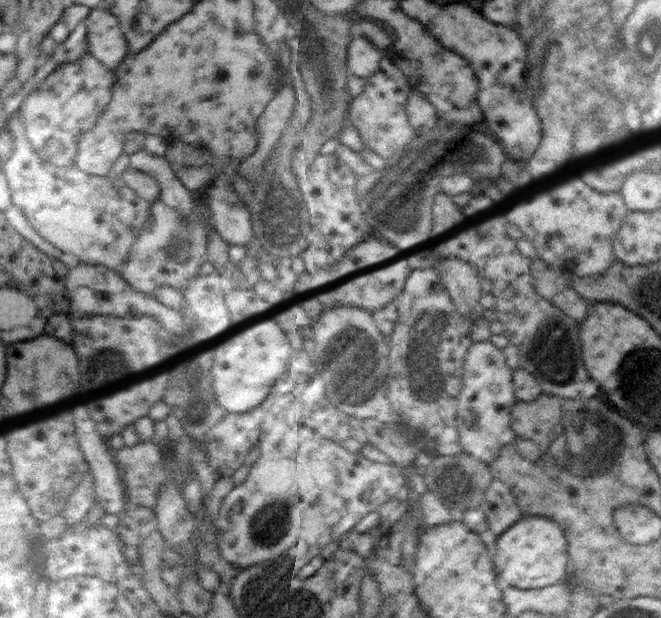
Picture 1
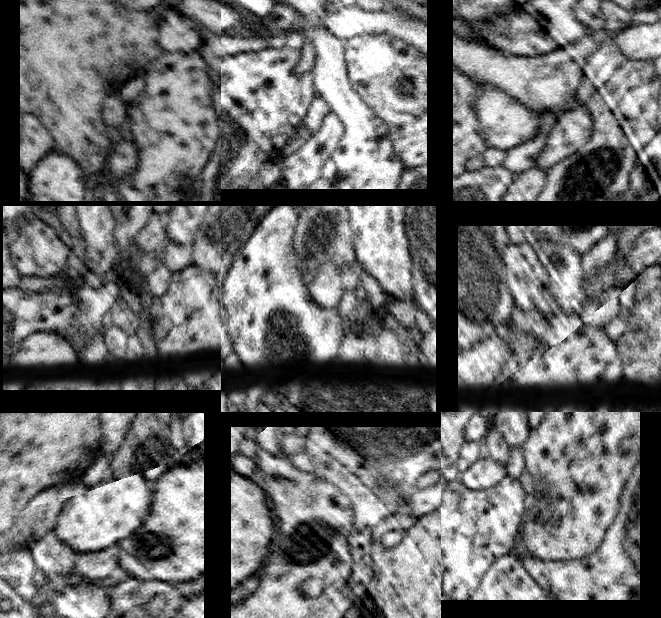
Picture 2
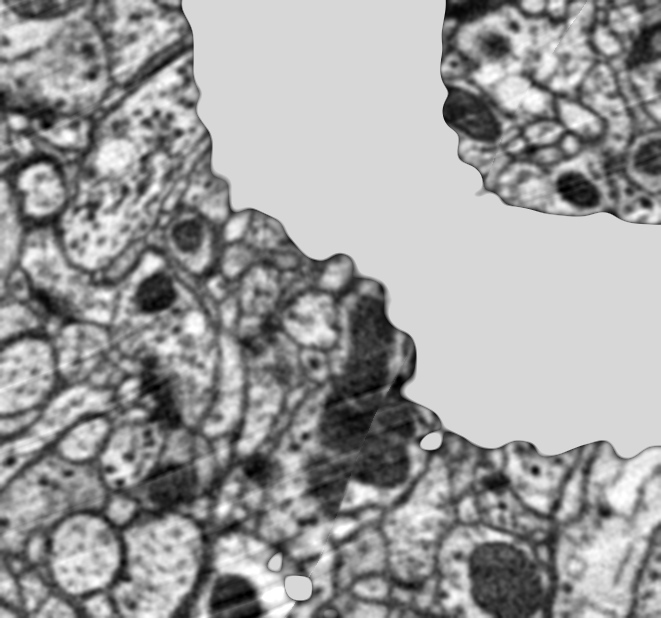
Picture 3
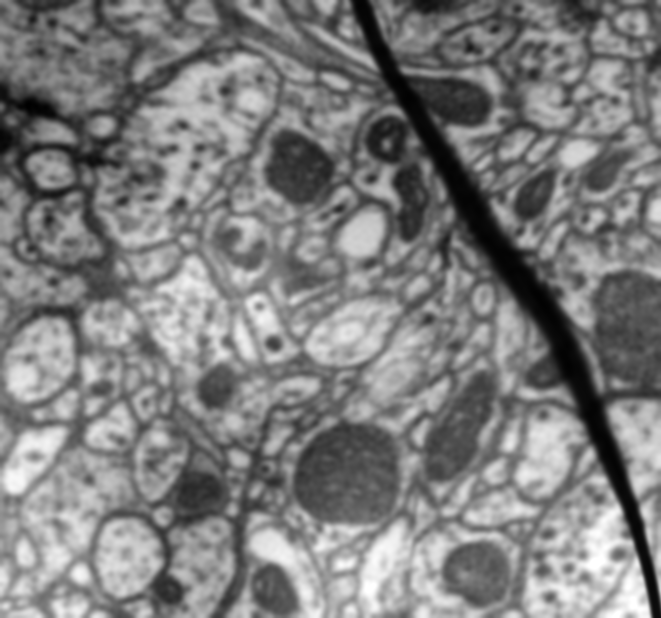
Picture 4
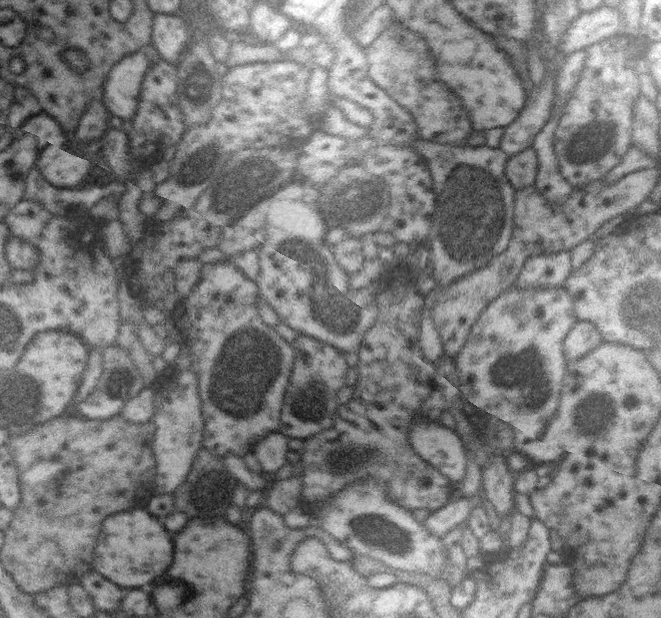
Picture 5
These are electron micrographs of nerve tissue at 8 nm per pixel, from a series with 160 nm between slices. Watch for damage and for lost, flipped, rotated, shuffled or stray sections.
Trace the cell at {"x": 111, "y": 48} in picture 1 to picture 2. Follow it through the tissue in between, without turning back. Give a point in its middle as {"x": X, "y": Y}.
{"x": 647, "y": 42}

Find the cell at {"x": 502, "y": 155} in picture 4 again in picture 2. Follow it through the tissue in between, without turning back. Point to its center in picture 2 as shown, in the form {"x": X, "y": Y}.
{"x": 511, "y": 126}

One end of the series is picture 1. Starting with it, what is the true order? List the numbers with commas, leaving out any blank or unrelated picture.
1, 5, 2, 4, 3

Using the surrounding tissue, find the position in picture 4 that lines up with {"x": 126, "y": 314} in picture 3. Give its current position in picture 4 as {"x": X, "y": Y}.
{"x": 152, "y": 311}

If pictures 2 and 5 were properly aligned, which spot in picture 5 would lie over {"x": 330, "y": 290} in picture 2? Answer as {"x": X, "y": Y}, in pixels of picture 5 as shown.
{"x": 349, "y": 244}

